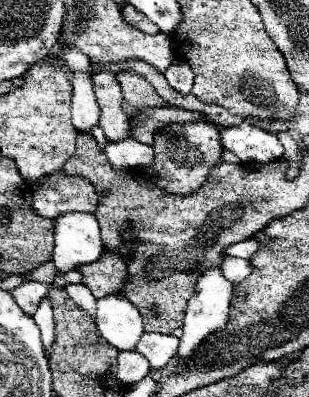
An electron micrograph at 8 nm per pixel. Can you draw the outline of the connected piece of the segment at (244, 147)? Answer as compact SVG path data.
M248 122L238 126L228 126L220 130L221 146L233 152L241 162L261 162L279 160L283 146L276 134L264 131Z

